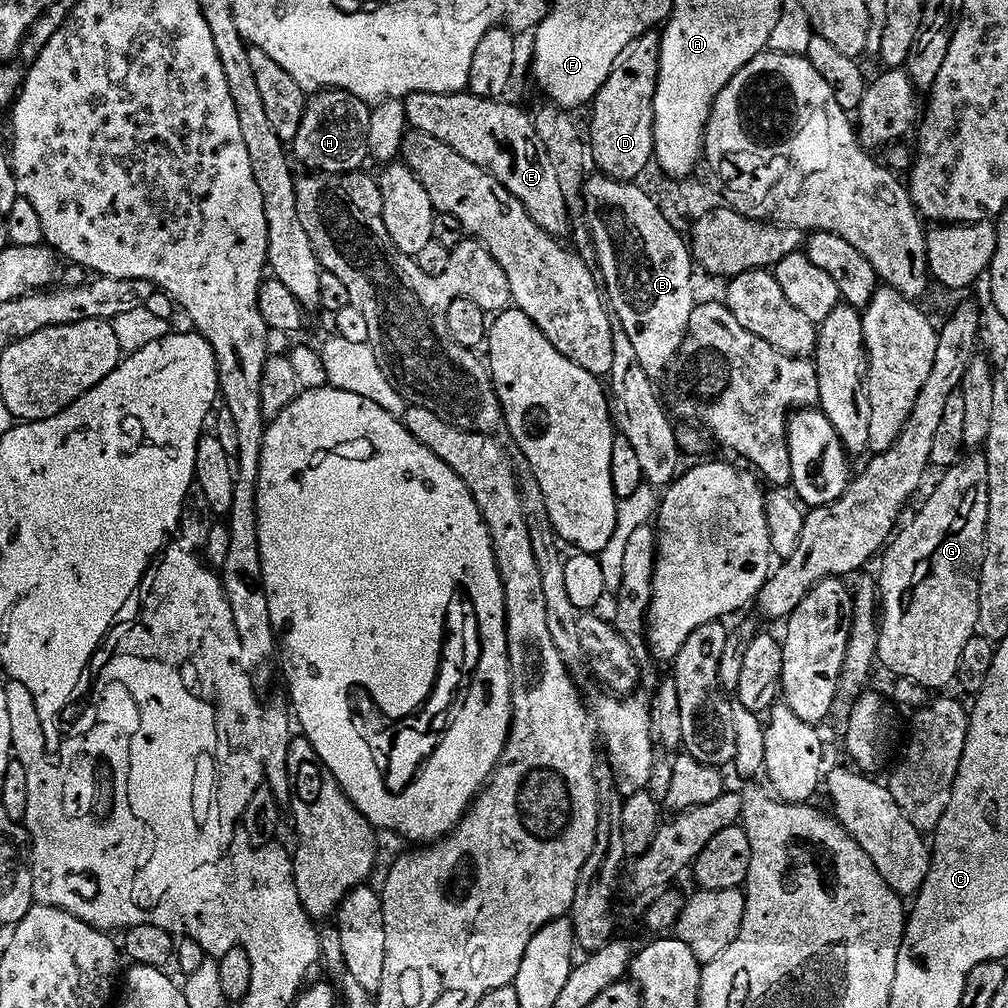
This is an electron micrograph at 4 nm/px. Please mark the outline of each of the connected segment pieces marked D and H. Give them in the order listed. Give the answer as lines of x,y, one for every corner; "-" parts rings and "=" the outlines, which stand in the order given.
649,34
637,40
627,52
624,53
622,59
614,66
614,70
610,74
610,78
606,78
606,82
602,86
602,90
598,93
595,100
590,105
592,111
592,132
590,128
590,139
592,141
592,153
594,154
594,162
596,163
596,172
601,176
608,176
612,180
623,180
625,182
636,182
641,178
640,175
648,168
648,163
653,163
656,154
656,143
654,142
654,96
658,90
658,70
660,69
660,41
661,37
656,34
=
325,90
315,93
305,103
304,118
302,126
294,141
294,156
297,161
301,160
305,164
305,169
316,174
327,174
339,176
346,172
359,172
365,167
364,163
369,163
369,143
370,122
373,109
360,101
354,94
339,90

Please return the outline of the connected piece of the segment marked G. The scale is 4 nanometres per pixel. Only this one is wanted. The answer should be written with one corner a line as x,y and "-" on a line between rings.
968,454
961,459
960,463
943,473
940,485
928,496
928,501
920,508
920,513
899,529
898,535
887,545
883,553
884,565
880,568
878,575
878,608
880,618
880,641
876,651
879,663
885,664
896,678
910,678
930,690
944,688
955,681
958,674
958,666
962,662
962,650
966,650
966,642
977,635
978,632
978,610
980,609
980,571
984,561
984,547
986,546
986,522
990,510
990,494
988,493
988,463
983,454

